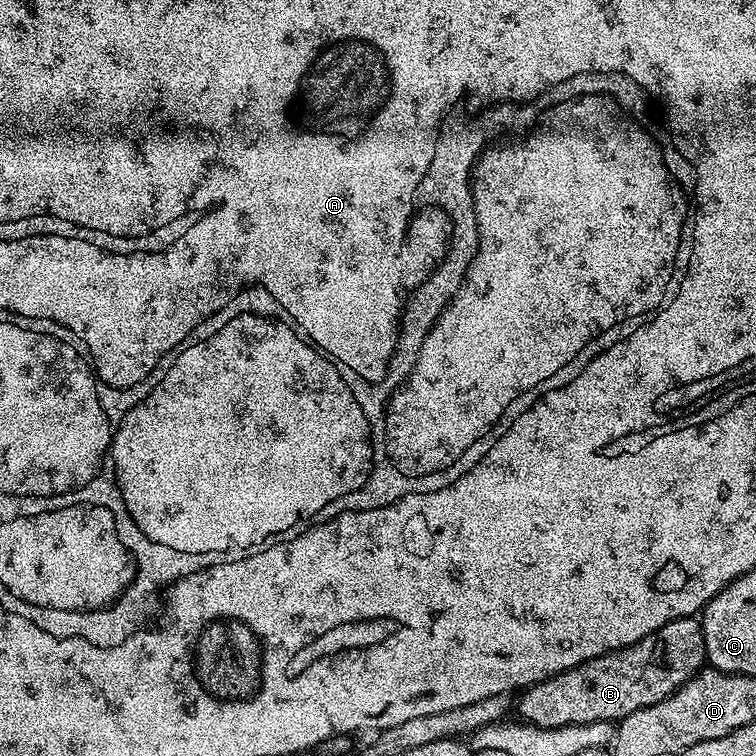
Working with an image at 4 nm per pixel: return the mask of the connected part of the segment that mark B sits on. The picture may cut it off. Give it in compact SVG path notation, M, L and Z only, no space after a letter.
M683 616L674 622L666 622L666 626L654 630L654 634L646 634L646 638L630 646L619 648L616 652L607 652L598 658L590 658L570 670L523 689L519 693L520 700L518 696L519 719L525 724L533 724L539 728L557 728L607 720L619 722L634 714L634 710L654 706L674 694L691 676L695 676L705 667L707 659L708 647L699 619L696 616Z

